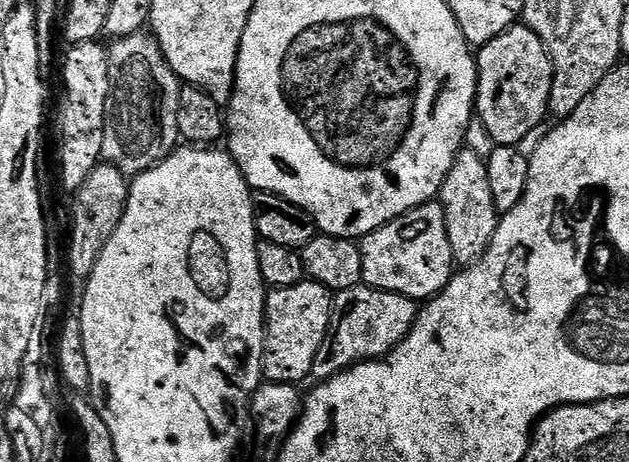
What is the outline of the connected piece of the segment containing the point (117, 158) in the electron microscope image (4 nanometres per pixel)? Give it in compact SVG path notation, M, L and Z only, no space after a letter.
M140 31L118 38L112 45L115 46L110 46L107 55L109 91L102 160L120 169L128 179L134 179L161 164L180 144L177 107L181 82L150 32Z

